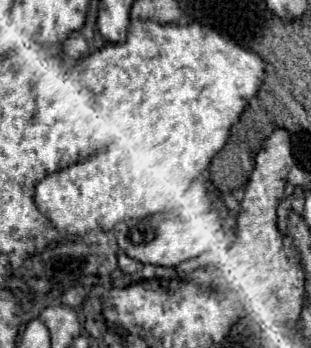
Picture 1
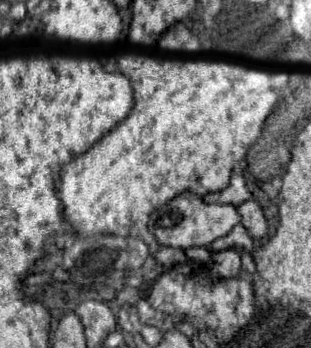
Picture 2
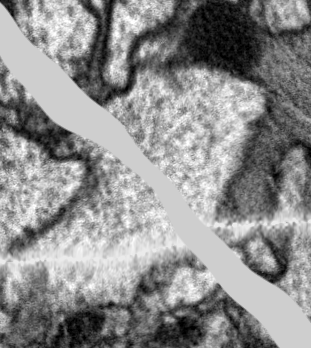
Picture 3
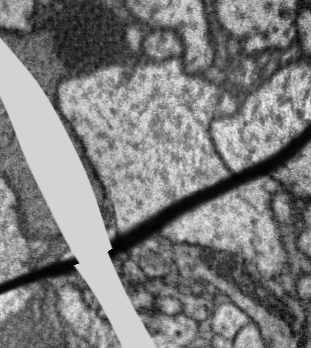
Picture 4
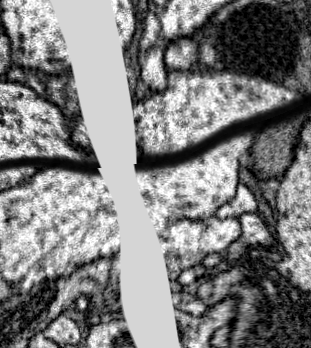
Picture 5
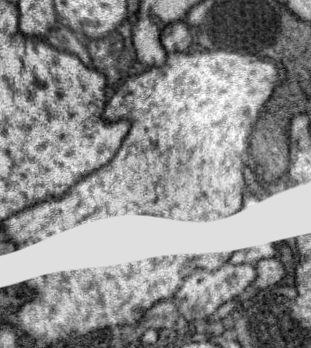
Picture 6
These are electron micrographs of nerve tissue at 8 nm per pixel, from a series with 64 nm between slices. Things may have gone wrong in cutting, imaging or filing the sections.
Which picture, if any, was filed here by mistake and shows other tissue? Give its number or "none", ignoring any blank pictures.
none

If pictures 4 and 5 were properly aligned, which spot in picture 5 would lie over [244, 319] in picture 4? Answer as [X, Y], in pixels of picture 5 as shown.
[48, 334]

